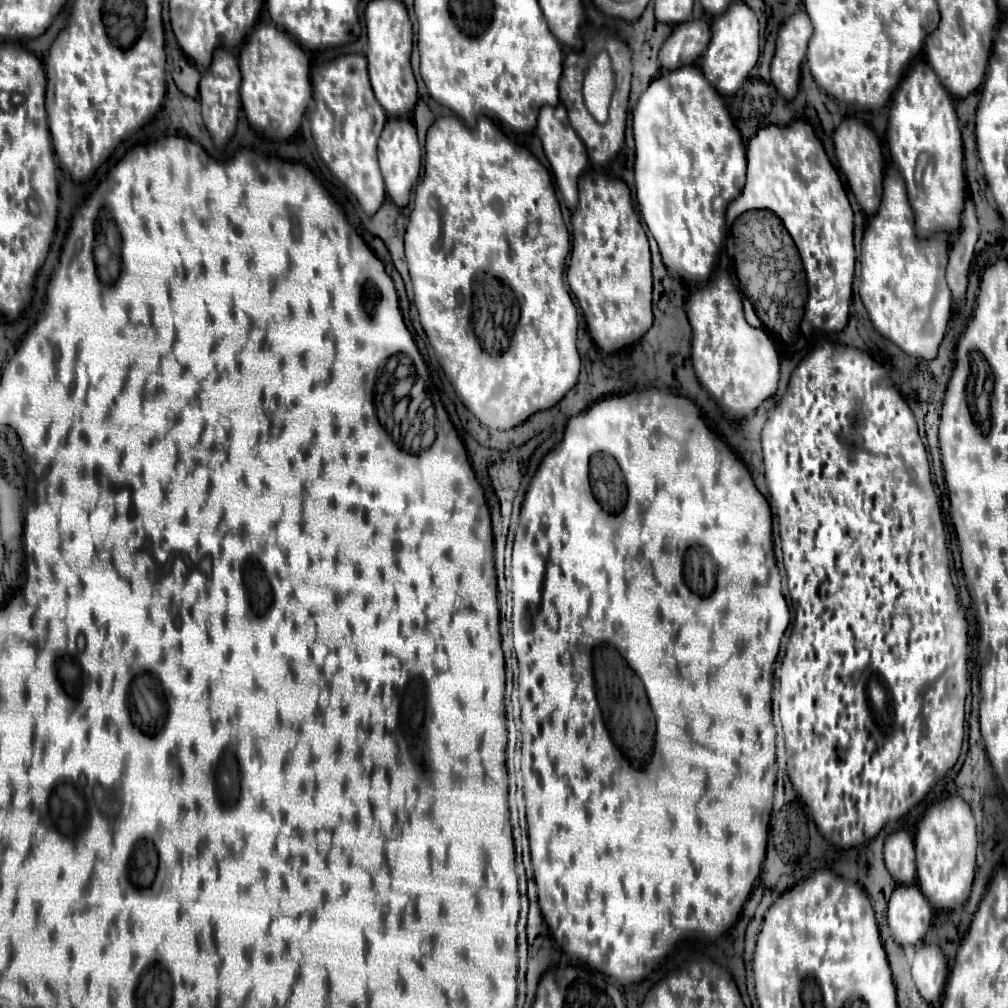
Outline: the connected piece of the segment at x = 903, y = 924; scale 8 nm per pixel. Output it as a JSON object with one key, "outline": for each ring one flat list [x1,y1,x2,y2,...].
{"outline":[[898,886,888,902,888,926,902,948,922,944,932,924,932,906,918,886]]}

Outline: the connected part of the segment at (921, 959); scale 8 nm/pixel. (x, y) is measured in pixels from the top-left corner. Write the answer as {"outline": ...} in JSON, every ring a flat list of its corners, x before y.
{"outline":[[938,946,916,948,916,956,912,960,912,978,920,996,928,1004,940,1000,944,992,946,976,948,976,946,958]]}

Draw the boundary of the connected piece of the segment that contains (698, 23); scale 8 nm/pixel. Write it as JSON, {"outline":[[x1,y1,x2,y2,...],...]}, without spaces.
{"outline":[[692,20,678,24,670,38,660,48,658,60,664,70,682,68,684,64,694,64,710,40,710,26,706,20]]}

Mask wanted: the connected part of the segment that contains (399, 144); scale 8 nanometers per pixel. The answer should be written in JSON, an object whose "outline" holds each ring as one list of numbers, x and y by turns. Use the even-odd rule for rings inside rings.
{"outline":[[404,118,388,120,388,124,378,140,378,163,382,170,382,176,384,176,384,182,386,182,388,200,396,208,406,208,410,202,412,186,416,184,420,166,422,166,422,152,420,152,416,128,412,126,410,120,404,120]]}

